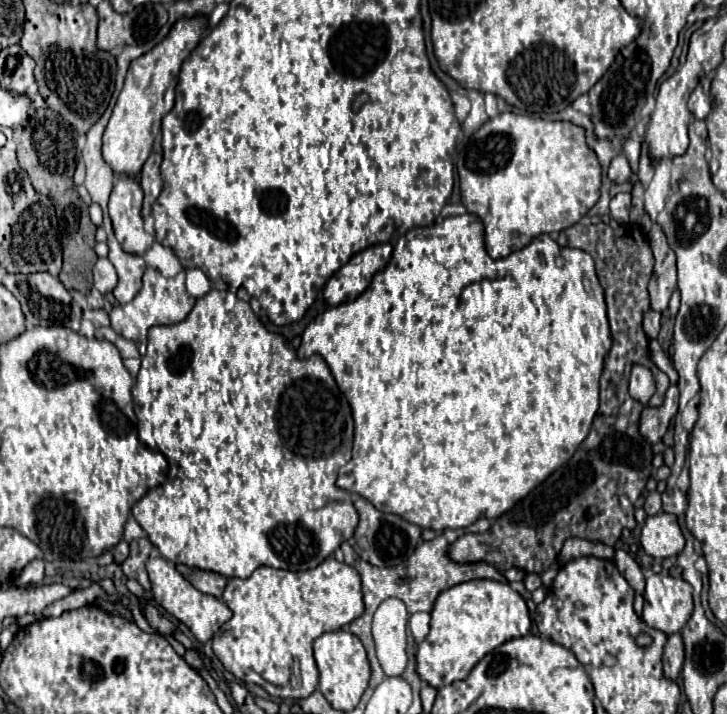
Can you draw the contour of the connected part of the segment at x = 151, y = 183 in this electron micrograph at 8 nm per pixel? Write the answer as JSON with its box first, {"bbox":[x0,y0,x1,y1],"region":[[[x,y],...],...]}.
{"bbox":[140,153,162,217],"region":[[[150,153],[148,161],[144,163],[144,167],[140,171],[140,185],[142,185],[142,191],[144,191],[144,205],[142,205],[142,215],[144,217],[150,215],[150,207],[162,191],[160,163],[162,163],[162,155],[160,153]]]}

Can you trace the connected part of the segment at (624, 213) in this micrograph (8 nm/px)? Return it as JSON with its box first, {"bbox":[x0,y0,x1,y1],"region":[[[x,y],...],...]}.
{"bbox":[610,193,632,225],"region":[[[616,193],[610,201],[610,215],[620,223],[626,225],[630,221],[630,205],[632,205],[632,197],[630,193]]]}

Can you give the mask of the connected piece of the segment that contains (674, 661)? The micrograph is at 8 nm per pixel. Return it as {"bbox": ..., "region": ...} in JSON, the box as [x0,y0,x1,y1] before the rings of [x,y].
{"bbox":[662,633,684,681],"region":[[[672,633],[668,637],[668,643],[664,645],[662,663],[664,663],[664,677],[676,681],[676,677],[682,669],[682,663],[684,663],[684,645],[682,645],[680,633]]]}

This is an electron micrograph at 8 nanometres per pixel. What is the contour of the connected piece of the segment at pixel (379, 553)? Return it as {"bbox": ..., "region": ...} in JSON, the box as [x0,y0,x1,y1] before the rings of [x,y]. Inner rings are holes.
{"bbox":[354,497,422,567],"region":[[[358,497],[354,501],[354,507],[360,515],[360,523],[354,531],[354,551],[364,561],[368,561],[370,565],[376,565],[376,567],[392,567],[392,565],[404,563],[404,559],[408,559],[408,555],[412,555],[412,551],[420,543],[420,533],[422,533],[420,527],[416,527],[414,523],[408,523],[406,519],[402,519],[398,515],[378,511],[372,503],[368,503],[362,497]]]}

